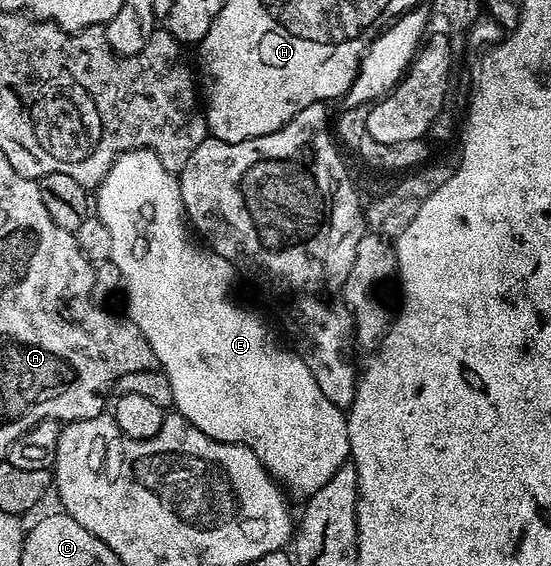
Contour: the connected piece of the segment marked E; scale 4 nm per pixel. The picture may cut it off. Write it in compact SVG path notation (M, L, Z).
M128 149L119 152L96 193L96 216L112 235L109 261L120 267L124 282L125 312L148 339L148 347L152 347L168 383L172 383L173 408L204 435L224 443L246 445L267 473L291 494L299 493L302 499L308 499L320 491L338 468L347 464L350 440L346 413L328 403L297 352L281 349L264 322L249 321L245 311L226 298L236 270L219 253L198 249L199 242L188 228L178 177L160 163L151 149Z

